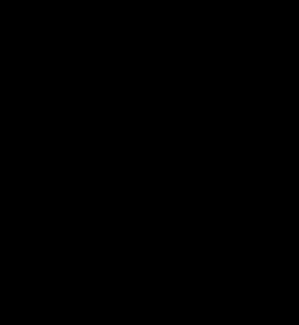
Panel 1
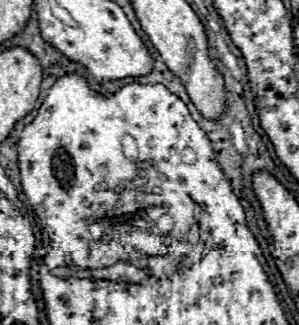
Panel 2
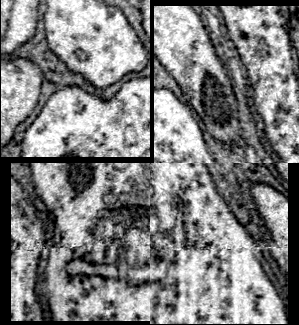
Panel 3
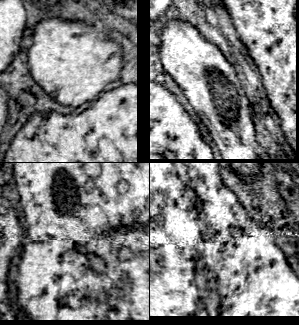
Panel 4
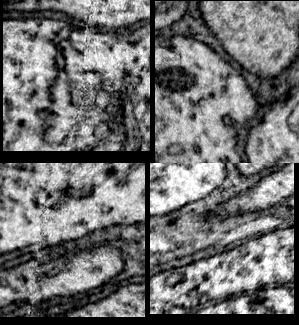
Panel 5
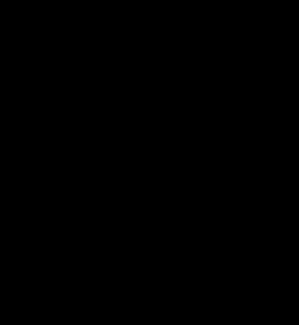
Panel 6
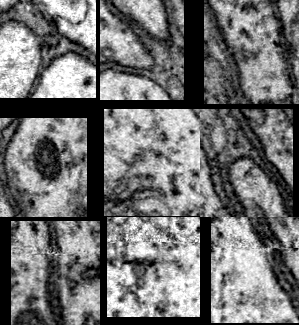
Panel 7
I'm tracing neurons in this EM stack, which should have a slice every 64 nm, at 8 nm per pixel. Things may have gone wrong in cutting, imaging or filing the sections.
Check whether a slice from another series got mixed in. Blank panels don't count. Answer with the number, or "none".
none

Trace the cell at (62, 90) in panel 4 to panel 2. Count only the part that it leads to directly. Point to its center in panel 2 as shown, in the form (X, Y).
(106, 43)

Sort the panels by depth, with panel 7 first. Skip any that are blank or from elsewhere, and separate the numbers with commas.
7, 5, 2, 3, 4

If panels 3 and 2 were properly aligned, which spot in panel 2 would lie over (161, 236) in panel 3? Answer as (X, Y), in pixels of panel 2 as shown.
(174, 238)

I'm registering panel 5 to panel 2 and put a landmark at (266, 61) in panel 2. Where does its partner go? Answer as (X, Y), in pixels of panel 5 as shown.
(225, 274)

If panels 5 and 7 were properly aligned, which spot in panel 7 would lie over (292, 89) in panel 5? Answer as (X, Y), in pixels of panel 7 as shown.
(44, 25)

